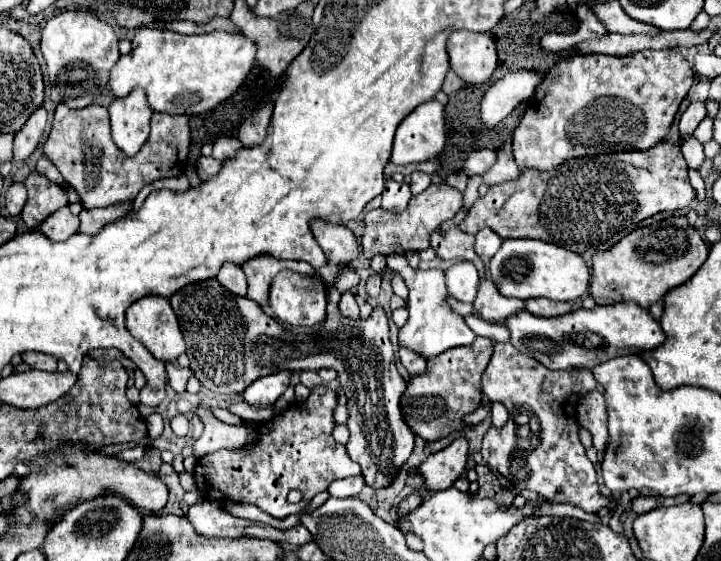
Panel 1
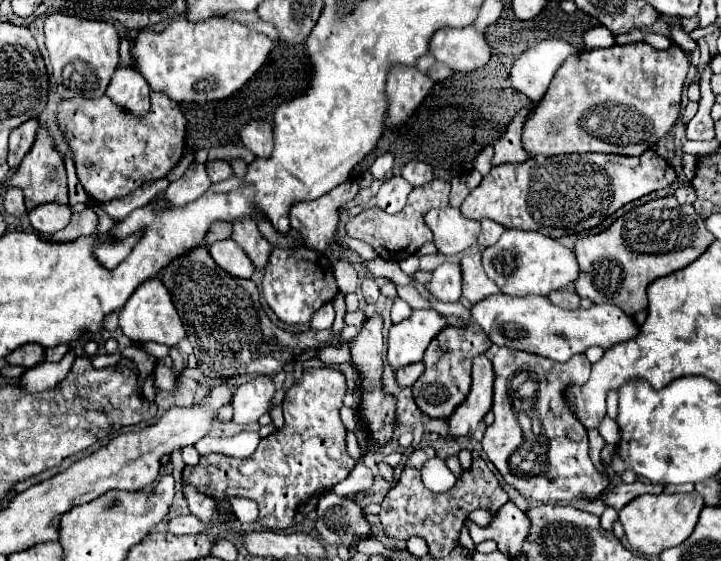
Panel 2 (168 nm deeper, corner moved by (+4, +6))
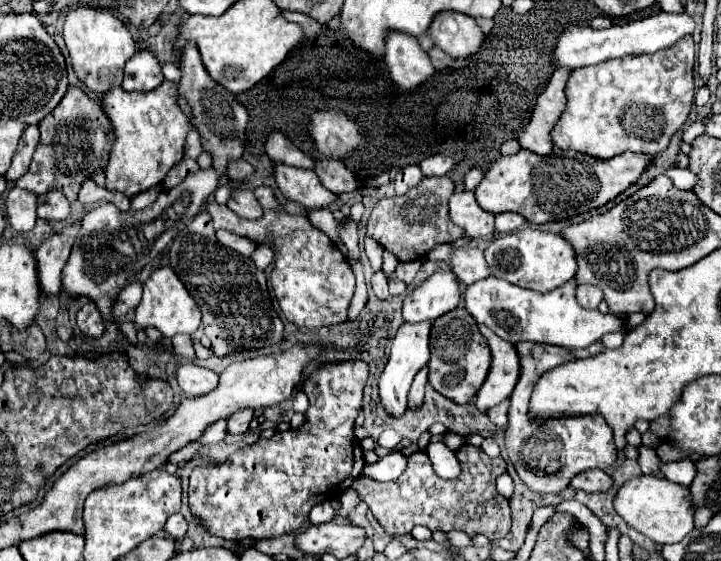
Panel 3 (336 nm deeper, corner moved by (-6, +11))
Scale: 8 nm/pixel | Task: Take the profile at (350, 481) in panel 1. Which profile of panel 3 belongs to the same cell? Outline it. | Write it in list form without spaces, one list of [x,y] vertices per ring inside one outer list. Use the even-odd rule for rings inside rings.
[[[392,450],[388,456],[380,458],[378,464],[366,466],[364,476],[370,476],[374,480],[390,482],[390,480],[396,480],[404,472],[406,462],[408,462],[408,458],[402,454],[402,450]]]

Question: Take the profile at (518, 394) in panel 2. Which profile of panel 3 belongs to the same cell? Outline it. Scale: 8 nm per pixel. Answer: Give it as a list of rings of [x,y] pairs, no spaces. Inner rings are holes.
[[[594,342],[590,348],[554,348],[552,344],[516,344],[520,354],[520,380],[510,396],[510,418],[506,428],[506,450],[516,466],[518,476],[538,494],[556,494],[570,484],[570,480],[590,468],[612,472],[616,464],[616,446],[610,426],[602,416],[564,416],[556,420],[530,420],[528,400],[538,378],[564,362],[594,356],[602,352],[602,342]]]

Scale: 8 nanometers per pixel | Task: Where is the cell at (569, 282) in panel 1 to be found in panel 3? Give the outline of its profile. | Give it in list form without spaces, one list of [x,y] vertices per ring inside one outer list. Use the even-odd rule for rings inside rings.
[[[522,228],[518,232],[510,232],[492,240],[484,250],[484,258],[496,278],[536,292],[552,292],[554,288],[566,284],[574,278],[578,268],[574,250],[562,236],[534,228]]]

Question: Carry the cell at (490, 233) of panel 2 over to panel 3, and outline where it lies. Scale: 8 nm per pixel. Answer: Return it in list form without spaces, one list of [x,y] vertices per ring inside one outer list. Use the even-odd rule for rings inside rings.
[[[498,214],[496,216],[496,232],[500,234],[508,234],[514,232],[518,228],[522,228],[522,224],[526,224],[526,218],[520,214]]]

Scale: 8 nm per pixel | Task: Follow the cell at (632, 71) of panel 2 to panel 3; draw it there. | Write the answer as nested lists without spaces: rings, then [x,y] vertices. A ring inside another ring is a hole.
[[[684,36],[674,46],[654,54],[638,54],[606,60],[602,64],[576,68],[566,84],[568,106],[552,130],[554,146],[560,150],[576,150],[594,158],[612,158],[622,152],[642,152],[656,156],[662,152],[672,134],[682,128],[694,100],[694,64],[696,46],[692,36]]]

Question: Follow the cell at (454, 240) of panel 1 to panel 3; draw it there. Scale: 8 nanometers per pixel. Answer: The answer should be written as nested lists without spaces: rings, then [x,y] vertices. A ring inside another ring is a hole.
[[[474,192],[452,194],[450,198],[450,218],[456,226],[464,228],[472,238],[484,238],[494,234],[494,214],[482,210],[474,198]]]

